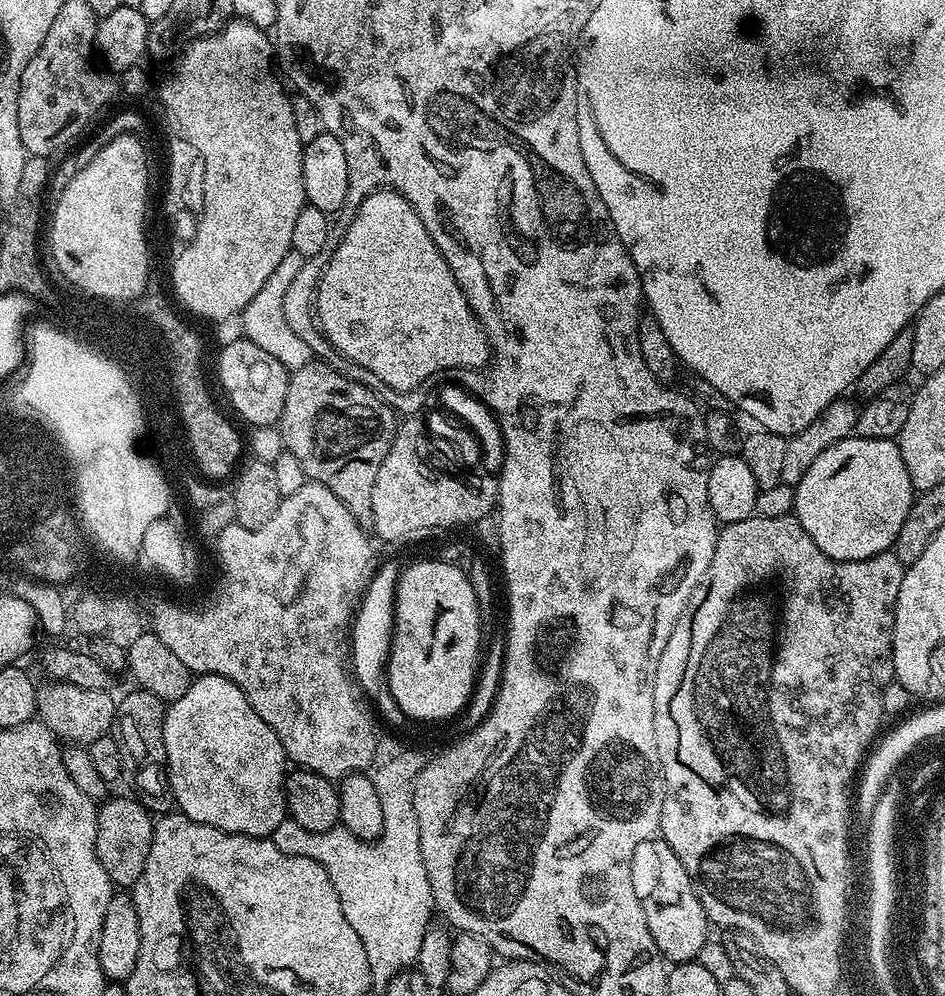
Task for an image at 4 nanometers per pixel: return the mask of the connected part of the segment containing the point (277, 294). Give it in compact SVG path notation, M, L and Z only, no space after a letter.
M289 250L286 255L275 261L274 274L270 274L270 278L266 278L266 286L262 286L262 290L258 290L258 294L254 294L254 298L250 298L250 302L244 307L242 313L243 335L246 339L254 342L254 346L262 346L262 350L266 350L266 354L278 358L278 362L282 362L282 366L289 370L306 366L313 363L314 360L314 351L302 338L290 330L283 313L286 290L289 289L290 282L297 277L298 270L302 269L305 259L302 254Z

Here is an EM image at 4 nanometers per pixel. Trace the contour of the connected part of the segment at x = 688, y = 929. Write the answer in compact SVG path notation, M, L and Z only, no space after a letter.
M662 838L638 842L638 850L634 850L632 859L632 881L634 882L634 894L638 894L642 902L642 914L646 914L646 926L650 926L650 935L654 937L654 942L665 961L673 965L695 961L702 946L710 939L710 932L708 932L710 921L698 898L696 887L692 884L690 874L686 874L682 862L678 862L678 854L674 854L674 850L670 850L670 846Z

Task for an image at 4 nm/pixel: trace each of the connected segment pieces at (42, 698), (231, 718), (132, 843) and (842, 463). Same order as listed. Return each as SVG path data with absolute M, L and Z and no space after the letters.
M61 680L41 683L36 690L38 719L61 741L87 746L94 738L102 738L113 731L118 704L110 693L98 688L79 688Z
M197 675L193 679L190 690L186 690L186 694L182 694L182 698L171 701L167 705L164 714L164 741L166 742L166 754L168 755L168 787L170 795L175 807L183 812L185 816L189 816L194 822L202 822L206 826L214 826L223 832L236 832L239 836L268 838L271 837L276 827L285 820L284 777L286 775L286 767L284 768L284 764L286 765L286 757L284 747L274 734L274 730L270 730L270 726L266 726L266 722L262 722L262 718L258 718L254 706L250 706L246 694L233 680L227 680L221 676Z
M131 795L114 796L105 799L96 814L96 853L98 862L102 862L102 870L106 870L113 885L117 889L128 890L138 882L138 878L142 878L142 870L146 870L146 858L152 845L154 816L139 799Z
M855 434L830 446L830 450L822 450L814 466L806 470L794 487L796 521L810 538L814 538L819 548L835 560L865 560L889 551L896 543L898 530L902 530L902 522L906 522L906 514L910 514L914 499L910 474L906 462L902 462L899 443L895 439L871 440Z

